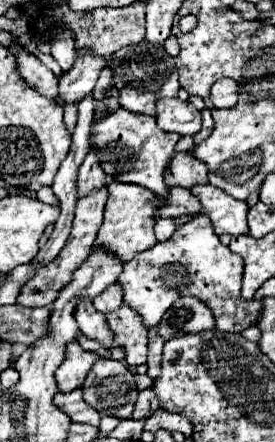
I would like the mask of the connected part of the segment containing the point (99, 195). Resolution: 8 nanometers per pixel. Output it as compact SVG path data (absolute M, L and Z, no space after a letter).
M101 187L101 189L95 189L93 193L85 195L85 197L79 197L77 199L77 211L75 211L75 219L73 219L73 227L71 227L71 235L65 243L65 247L61 249L61 253L49 263L45 265L43 269L39 269L39 273L29 279L19 297L17 297L17 305L21 307L45 307L45 305L51 305L57 297L57 291L69 283L71 279L71 273L87 259L87 255L91 253L91 247L93 247L93 241L97 237L97 231L103 223L103 207L105 207L105 201L107 201L107 187Z

